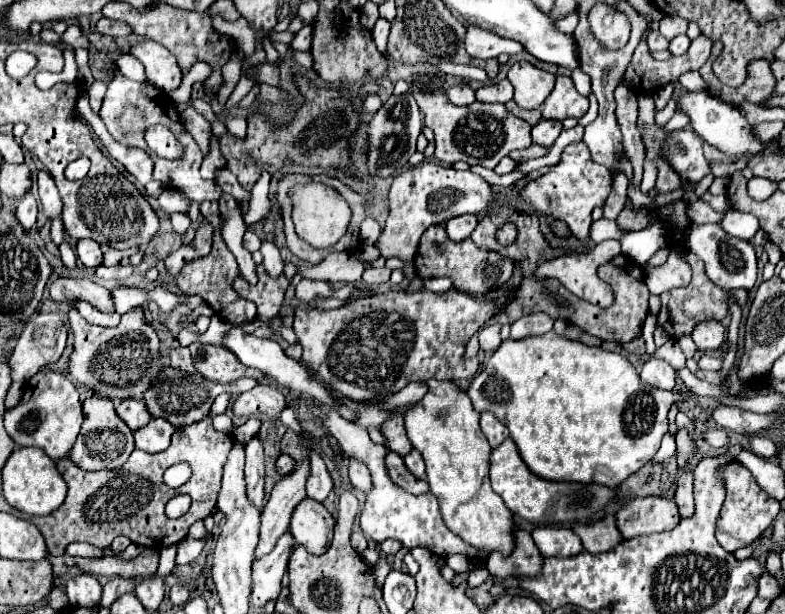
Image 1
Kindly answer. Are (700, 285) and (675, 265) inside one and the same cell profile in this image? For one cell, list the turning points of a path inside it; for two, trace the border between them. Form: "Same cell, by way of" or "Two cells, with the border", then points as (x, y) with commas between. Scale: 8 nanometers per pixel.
Two cells, with the border (660, 296), (671, 289), (684, 287), (691, 282), (692, 267), (687, 260), (687, 253)

